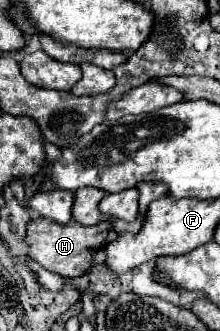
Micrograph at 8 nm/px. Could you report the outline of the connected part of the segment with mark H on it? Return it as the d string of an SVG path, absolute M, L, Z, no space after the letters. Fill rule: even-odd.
M33 219L27 225L27 243L31 243L31 259L37 261L41 267L45 267L47 271L59 273L67 279L79 277L83 273L87 273L93 265L93 257L95 253L107 245L109 241L109 231L113 231L117 219L93 225L93 227L83 227L77 221L71 221L69 225L59 225L51 219Z

